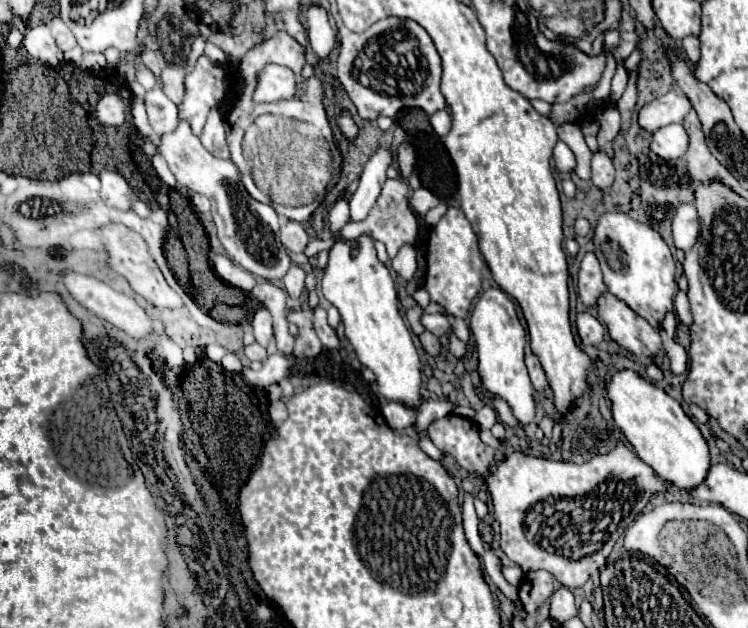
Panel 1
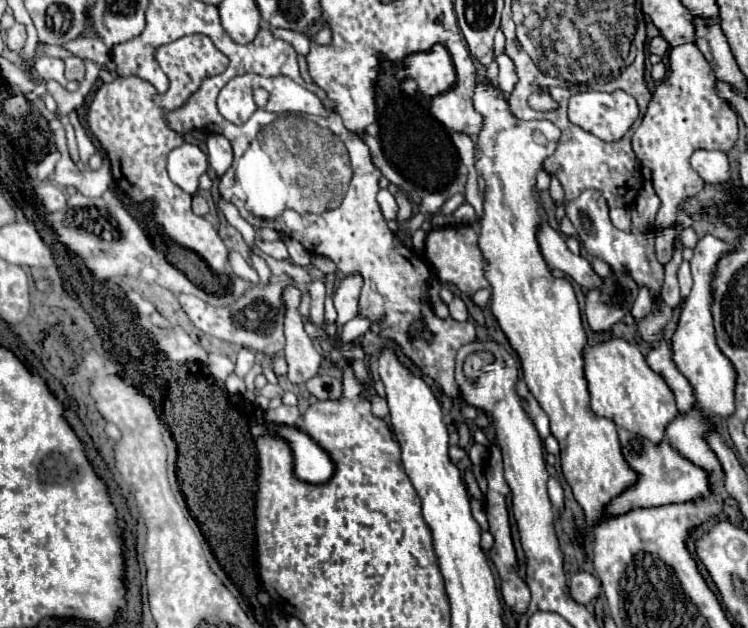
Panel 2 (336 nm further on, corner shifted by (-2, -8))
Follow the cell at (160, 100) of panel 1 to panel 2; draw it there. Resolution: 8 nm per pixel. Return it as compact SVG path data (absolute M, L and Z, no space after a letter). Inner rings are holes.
M183 141L169 153L167 171L173 183L183 191L195 195L199 187L199 175L207 171L207 155L193 141Z

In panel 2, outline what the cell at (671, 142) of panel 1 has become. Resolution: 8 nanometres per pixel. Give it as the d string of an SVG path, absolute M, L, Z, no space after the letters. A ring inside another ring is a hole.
M699 149L699 151L693 151L691 165L705 183L721 183L729 177L731 161L723 151Z

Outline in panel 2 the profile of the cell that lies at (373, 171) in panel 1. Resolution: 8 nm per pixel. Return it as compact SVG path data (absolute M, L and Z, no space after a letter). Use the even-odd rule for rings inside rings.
M349 273L343 279L339 279L335 293L333 293L333 303L337 309L337 327L341 329L349 319L355 317L357 313L357 301L361 293L363 279L359 273Z

